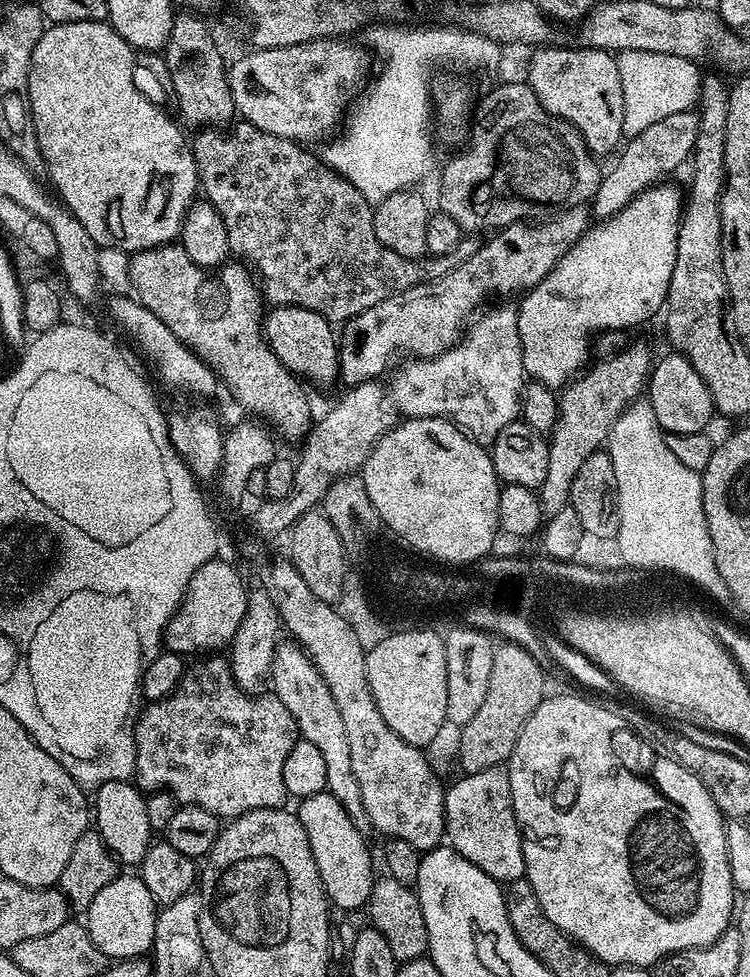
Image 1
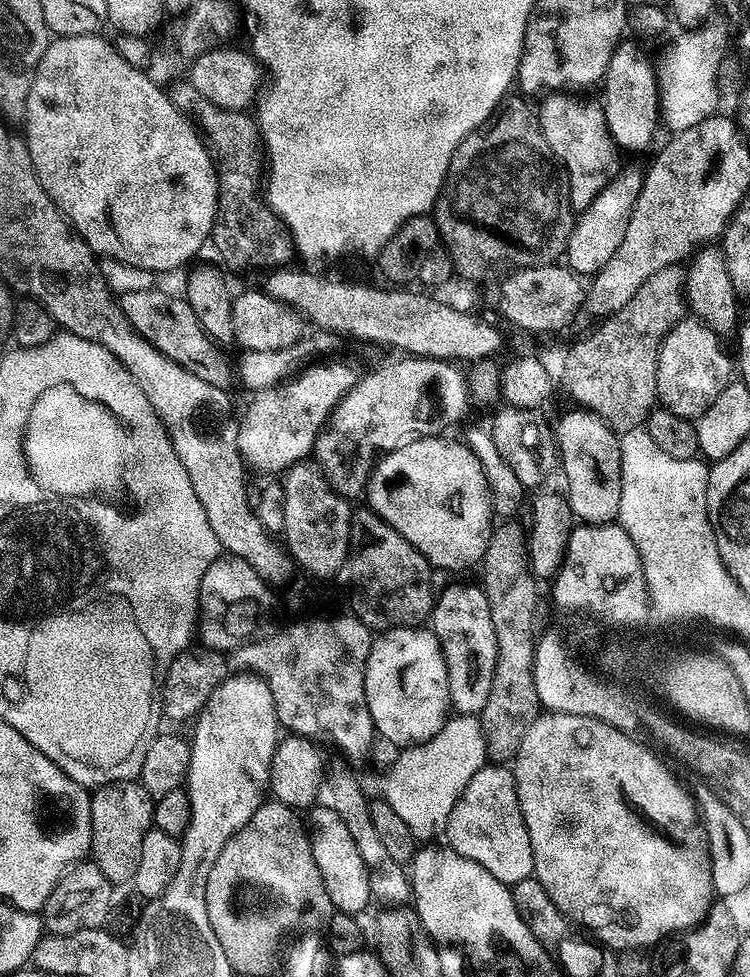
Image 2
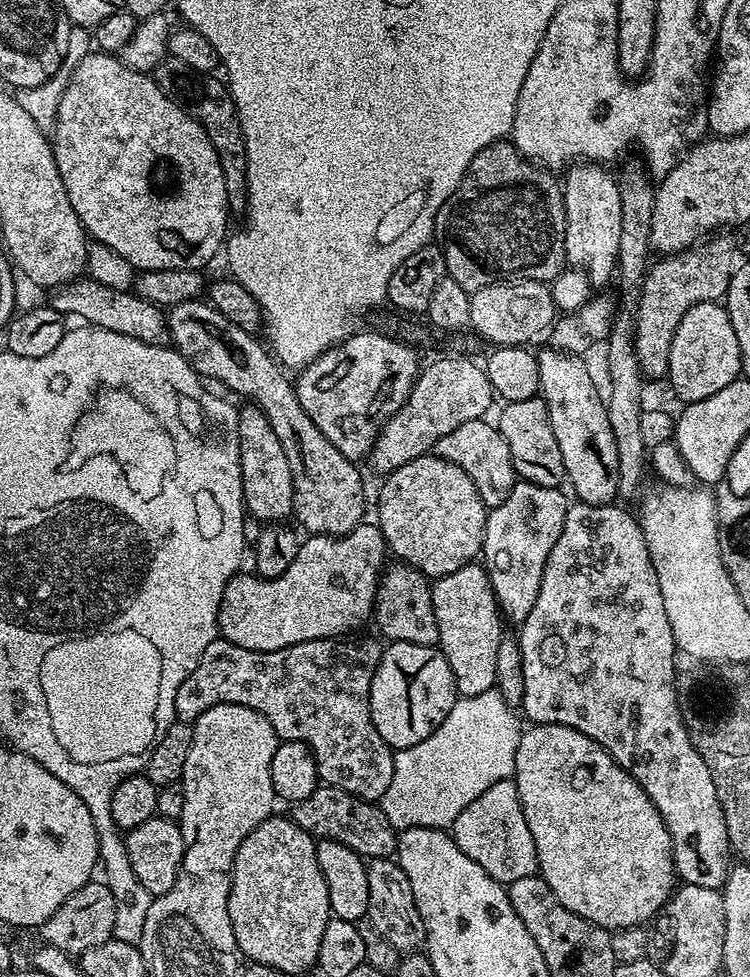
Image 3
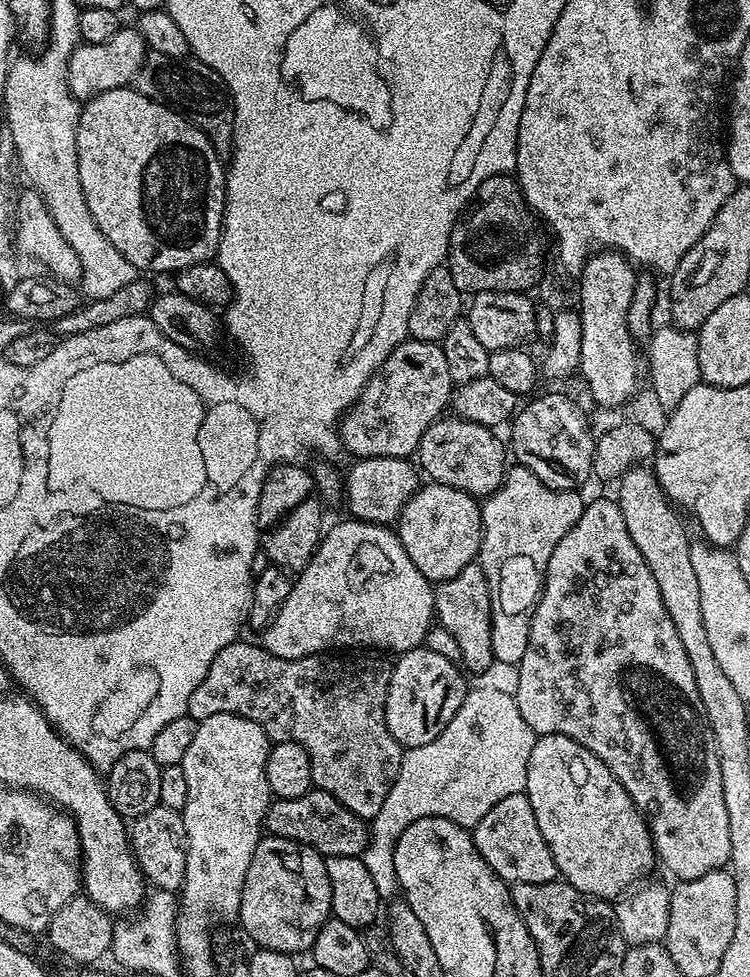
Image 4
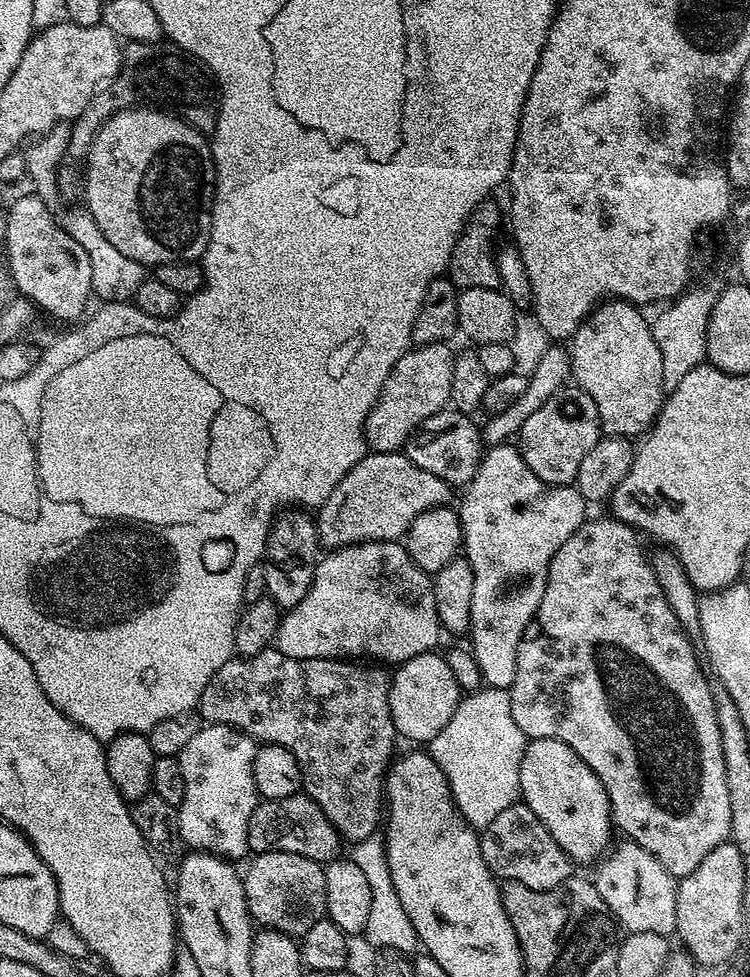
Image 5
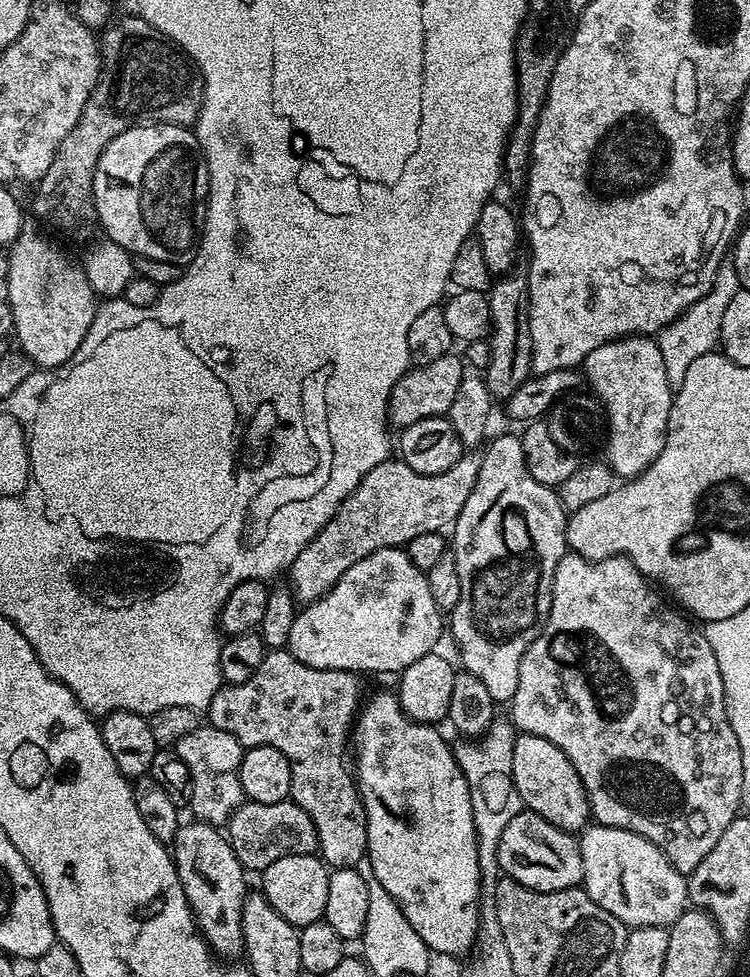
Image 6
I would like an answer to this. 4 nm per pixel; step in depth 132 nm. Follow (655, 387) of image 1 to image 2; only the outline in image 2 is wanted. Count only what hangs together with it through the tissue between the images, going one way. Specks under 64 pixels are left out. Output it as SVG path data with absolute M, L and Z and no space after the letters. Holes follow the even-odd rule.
M685 318L672 325L658 354L658 390L663 407L693 422L716 401L734 376L734 360L724 353L721 337L709 324L695 318Z

